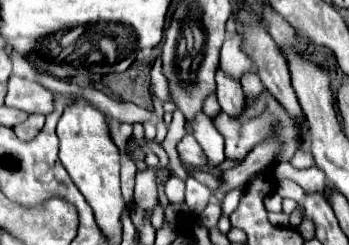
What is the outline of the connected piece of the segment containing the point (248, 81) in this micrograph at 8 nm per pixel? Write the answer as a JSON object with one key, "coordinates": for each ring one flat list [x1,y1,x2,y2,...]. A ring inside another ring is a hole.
{"coordinates":[[248,73,242,79,242,89,244,89,244,97,248,97,252,101,256,101,256,97,260,97,262,91,266,91,264,85,262,85,262,81,260,81,260,77,254,75,254,73]]}

